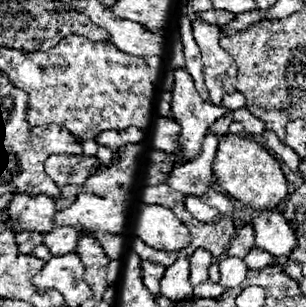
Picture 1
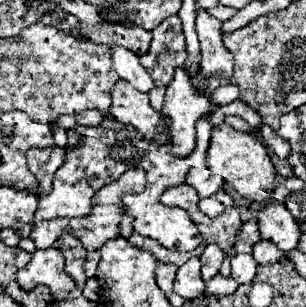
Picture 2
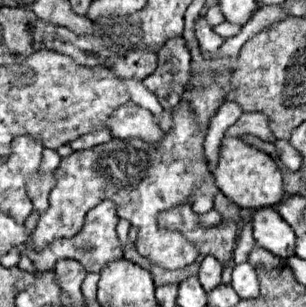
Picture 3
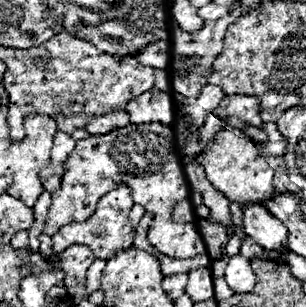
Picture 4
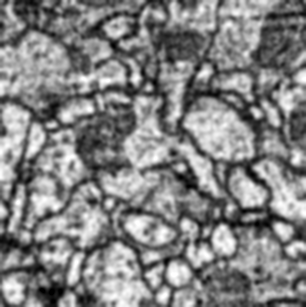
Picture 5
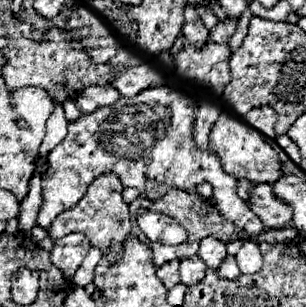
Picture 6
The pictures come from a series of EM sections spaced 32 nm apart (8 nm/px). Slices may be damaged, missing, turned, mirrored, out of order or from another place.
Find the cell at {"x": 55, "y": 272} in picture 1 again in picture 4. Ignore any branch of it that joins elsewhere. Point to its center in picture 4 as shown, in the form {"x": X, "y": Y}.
{"x": 33, "y": 293}

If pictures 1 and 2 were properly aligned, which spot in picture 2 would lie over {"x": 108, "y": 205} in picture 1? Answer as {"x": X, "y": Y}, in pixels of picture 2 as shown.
{"x": 78, "y": 192}

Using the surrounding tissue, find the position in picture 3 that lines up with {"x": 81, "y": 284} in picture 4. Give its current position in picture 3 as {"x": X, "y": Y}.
{"x": 76, "y": 300}

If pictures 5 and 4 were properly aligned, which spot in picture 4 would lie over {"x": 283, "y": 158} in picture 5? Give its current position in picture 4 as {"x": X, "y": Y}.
{"x": 298, "y": 197}

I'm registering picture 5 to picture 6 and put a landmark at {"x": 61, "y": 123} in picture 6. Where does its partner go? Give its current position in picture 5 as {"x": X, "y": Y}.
{"x": 41, "y": 133}

